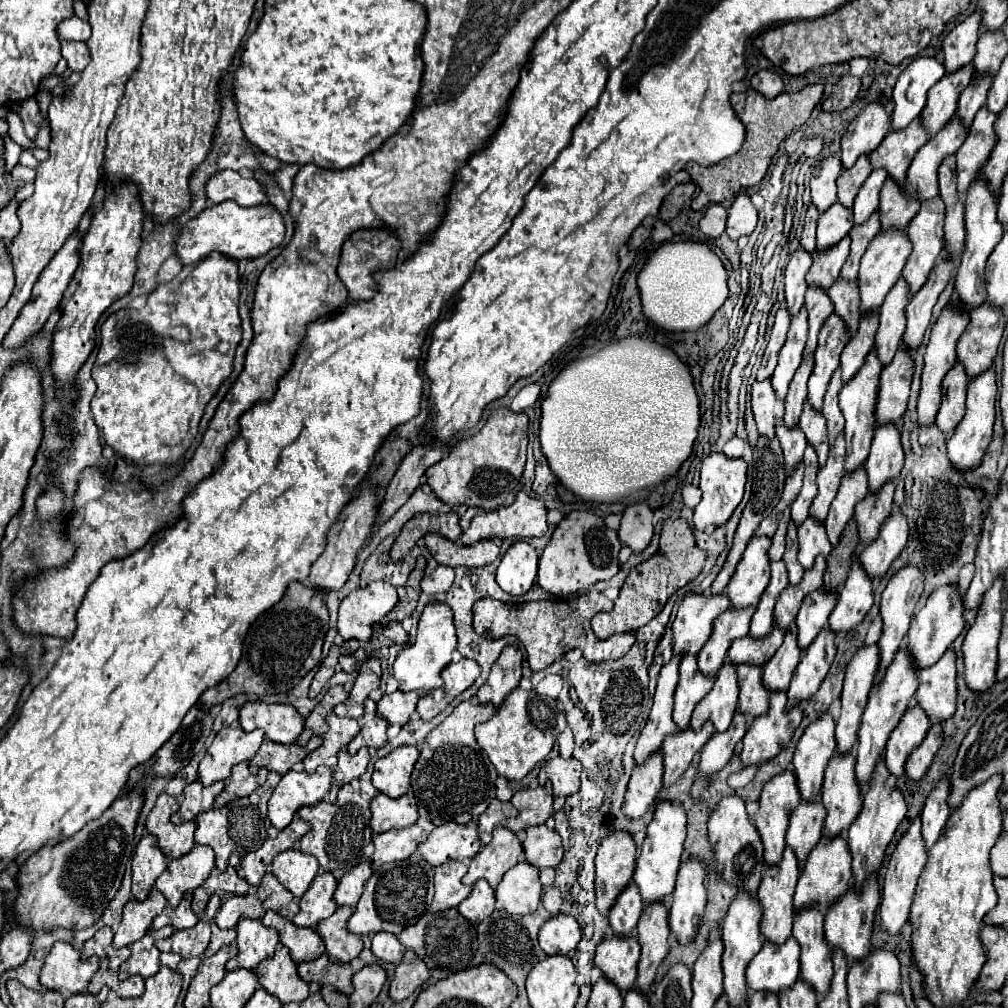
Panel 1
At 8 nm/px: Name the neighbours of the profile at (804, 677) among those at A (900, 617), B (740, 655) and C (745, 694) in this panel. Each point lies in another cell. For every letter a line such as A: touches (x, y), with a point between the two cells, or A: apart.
A: apart
B: apart
C: apart

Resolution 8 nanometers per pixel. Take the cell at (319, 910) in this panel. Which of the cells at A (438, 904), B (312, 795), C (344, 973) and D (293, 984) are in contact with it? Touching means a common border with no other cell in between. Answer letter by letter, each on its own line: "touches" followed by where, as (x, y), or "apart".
A: apart
B: apart
C: apart
D: apart

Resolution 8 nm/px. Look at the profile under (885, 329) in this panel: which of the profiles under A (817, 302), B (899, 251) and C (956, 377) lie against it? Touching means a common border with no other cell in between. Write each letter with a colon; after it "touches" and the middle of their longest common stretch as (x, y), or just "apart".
A: apart
B: touches (888, 293)
C: apart

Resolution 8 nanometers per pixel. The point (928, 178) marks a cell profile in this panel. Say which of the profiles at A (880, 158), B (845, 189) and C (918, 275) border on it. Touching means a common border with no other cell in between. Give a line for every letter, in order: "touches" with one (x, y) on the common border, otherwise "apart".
A: touches (914, 157)
B: apart
C: touches (929, 198)

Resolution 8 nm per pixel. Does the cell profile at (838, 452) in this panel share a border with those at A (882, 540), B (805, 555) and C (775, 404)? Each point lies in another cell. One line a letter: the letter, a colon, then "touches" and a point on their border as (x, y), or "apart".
A: apart
B: touches (817, 518)
C: apart

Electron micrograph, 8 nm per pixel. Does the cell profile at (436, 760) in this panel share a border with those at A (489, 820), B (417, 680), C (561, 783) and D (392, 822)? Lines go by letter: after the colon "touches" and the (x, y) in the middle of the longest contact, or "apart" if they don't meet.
A: touches (486, 809)
B: apart
C: apart
D: touches (416, 803)

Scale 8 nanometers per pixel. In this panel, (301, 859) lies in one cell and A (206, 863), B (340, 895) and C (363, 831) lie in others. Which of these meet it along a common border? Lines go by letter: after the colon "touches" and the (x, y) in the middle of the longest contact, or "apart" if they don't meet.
A: apart
B: apart
C: touches (309, 854)

